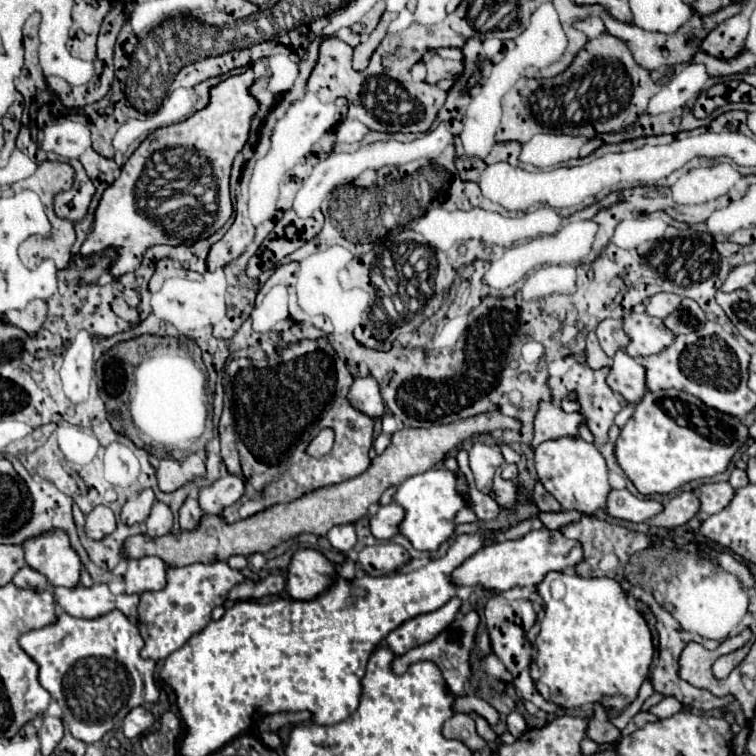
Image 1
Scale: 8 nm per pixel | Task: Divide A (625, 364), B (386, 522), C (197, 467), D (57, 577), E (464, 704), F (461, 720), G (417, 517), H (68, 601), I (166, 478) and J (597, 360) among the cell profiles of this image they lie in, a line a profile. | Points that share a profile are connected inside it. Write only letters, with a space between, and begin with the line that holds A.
A
B
C I
D
E
F
G
H
J

